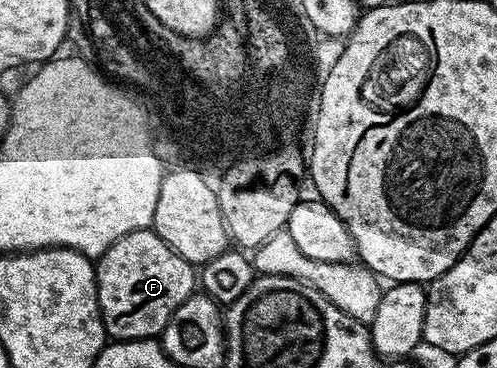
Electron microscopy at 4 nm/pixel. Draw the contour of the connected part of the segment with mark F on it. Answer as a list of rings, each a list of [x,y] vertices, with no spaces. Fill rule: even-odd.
[[[152,229],[132,231],[96,260],[97,304],[110,340],[151,339],[160,336],[167,321],[194,294],[199,279],[194,264],[175,253]]]

